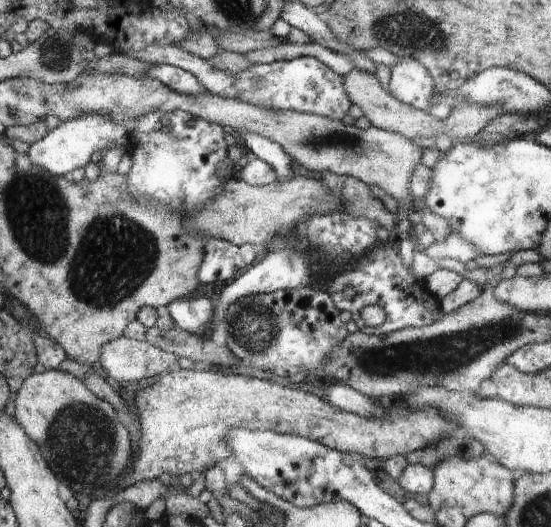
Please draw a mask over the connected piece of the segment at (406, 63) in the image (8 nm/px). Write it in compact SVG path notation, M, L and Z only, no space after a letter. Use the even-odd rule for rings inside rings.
M400 57L390 71L387 91L398 101L428 112L435 84L429 69L416 58Z

